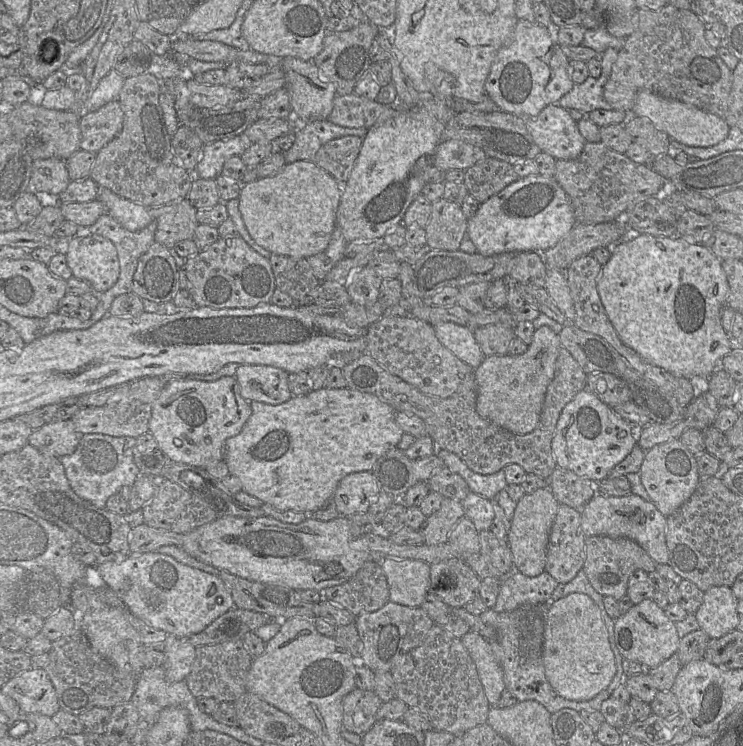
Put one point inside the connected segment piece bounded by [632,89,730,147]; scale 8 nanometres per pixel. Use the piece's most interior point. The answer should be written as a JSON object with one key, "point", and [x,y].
{"point":[684,123]}

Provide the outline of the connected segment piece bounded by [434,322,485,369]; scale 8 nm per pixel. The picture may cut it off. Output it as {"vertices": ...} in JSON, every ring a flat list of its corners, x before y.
{"vertices":[[452,322,434,326,438,340,464,363,476,369,485,359,473,331]]}

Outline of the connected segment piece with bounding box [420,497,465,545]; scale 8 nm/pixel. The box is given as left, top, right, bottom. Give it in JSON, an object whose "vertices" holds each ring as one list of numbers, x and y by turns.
{"vertices":[[444,497,440,508,427,517,420,528,427,545,447,543,457,522,465,516,462,501]]}

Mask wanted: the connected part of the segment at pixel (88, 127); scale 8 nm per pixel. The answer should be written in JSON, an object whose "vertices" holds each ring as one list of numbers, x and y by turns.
{"vertices":[[117,100,80,116,80,150,92,153,97,153,120,133,124,120]]}

